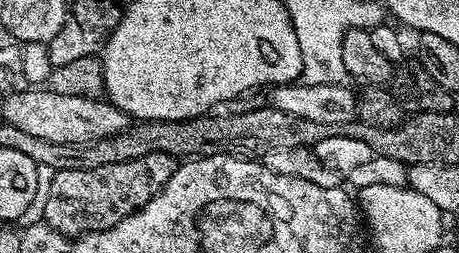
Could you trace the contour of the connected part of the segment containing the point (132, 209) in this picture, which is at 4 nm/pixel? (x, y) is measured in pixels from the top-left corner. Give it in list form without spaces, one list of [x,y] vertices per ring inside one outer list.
[[[166,153],[143,155],[143,159],[131,159],[127,163],[107,163],[107,167],[91,167],[90,169],[58,169],[49,181],[49,190],[44,190],[45,217],[44,224],[51,226],[65,237],[79,237],[83,233],[94,233],[115,227],[123,219],[137,212],[171,179],[177,170],[178,158]]]

